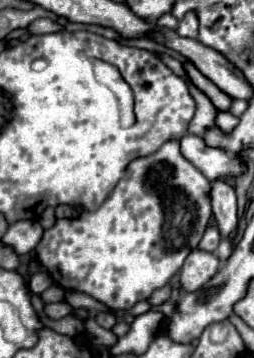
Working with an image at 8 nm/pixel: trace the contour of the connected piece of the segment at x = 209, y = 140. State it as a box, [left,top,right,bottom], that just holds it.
[203,126,223,148]

